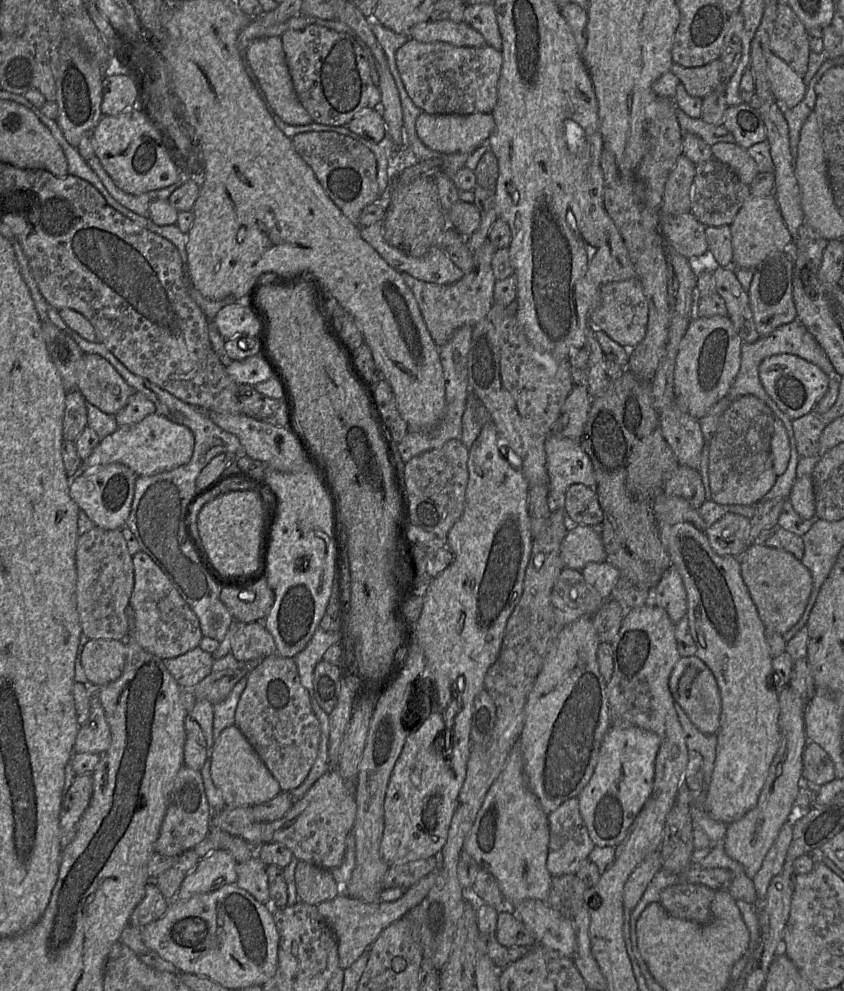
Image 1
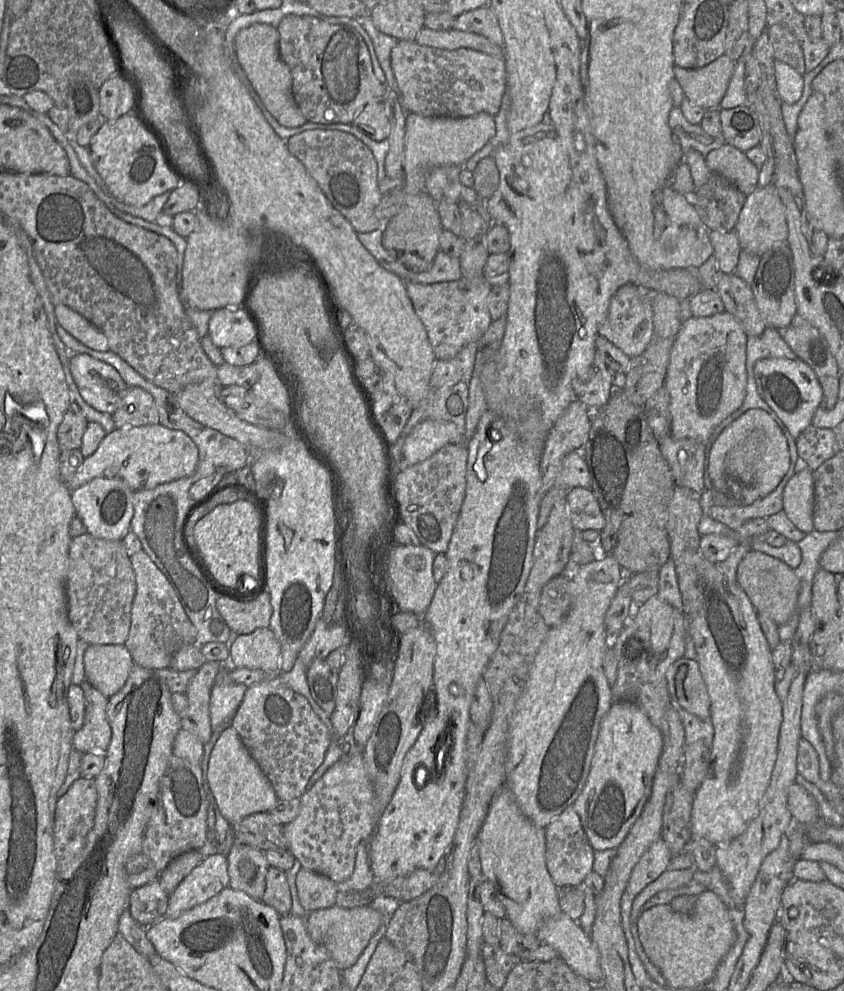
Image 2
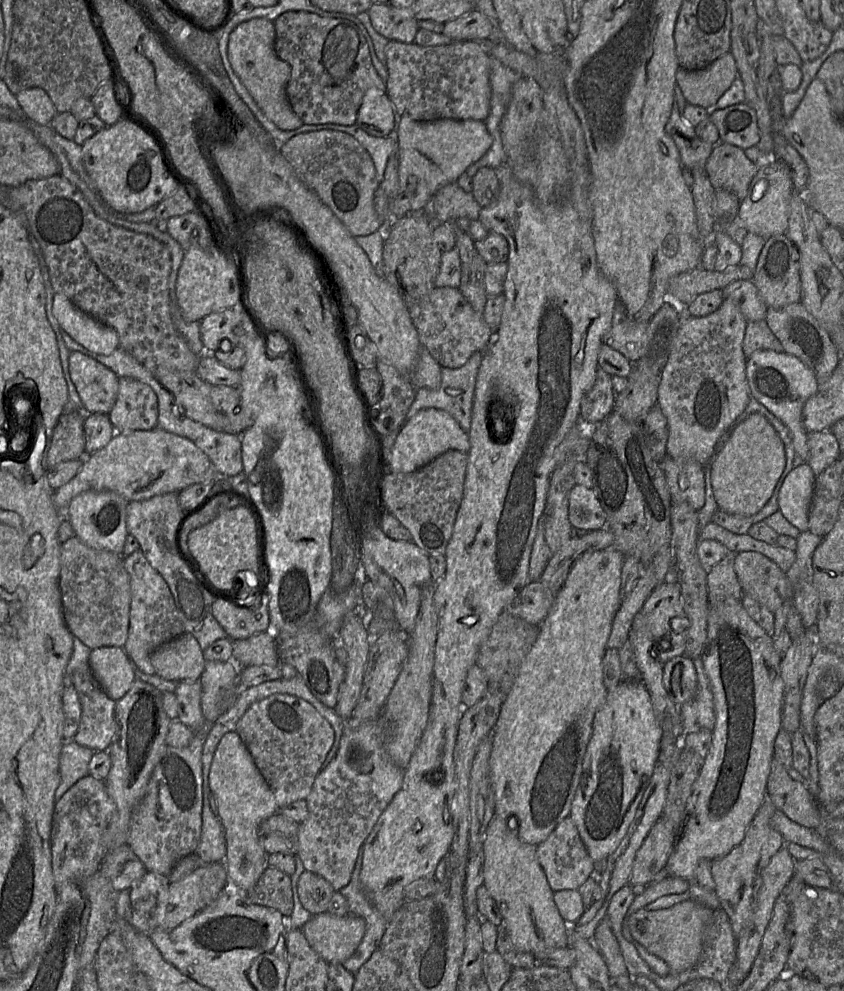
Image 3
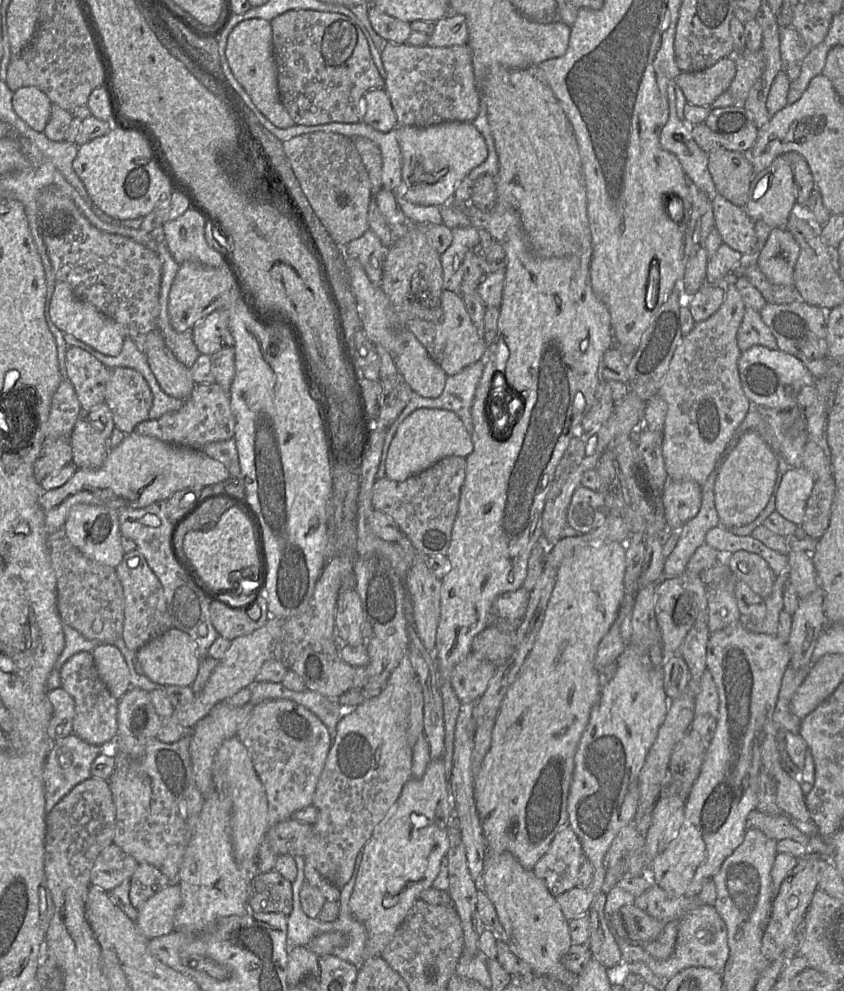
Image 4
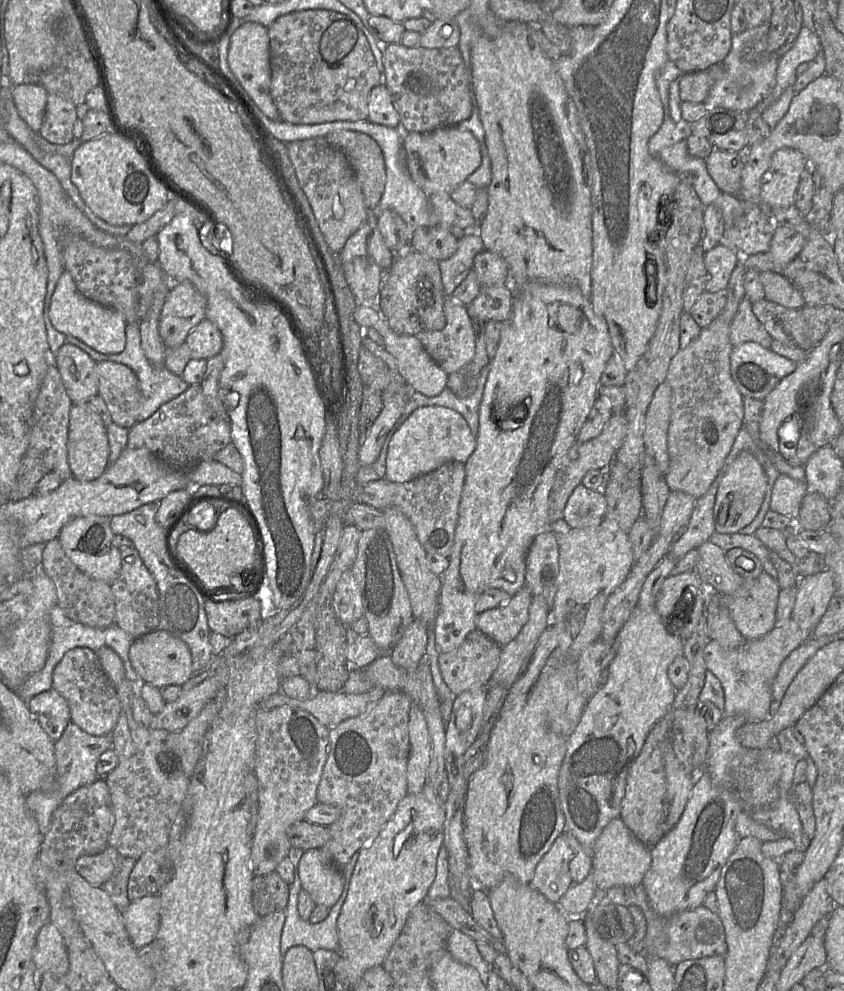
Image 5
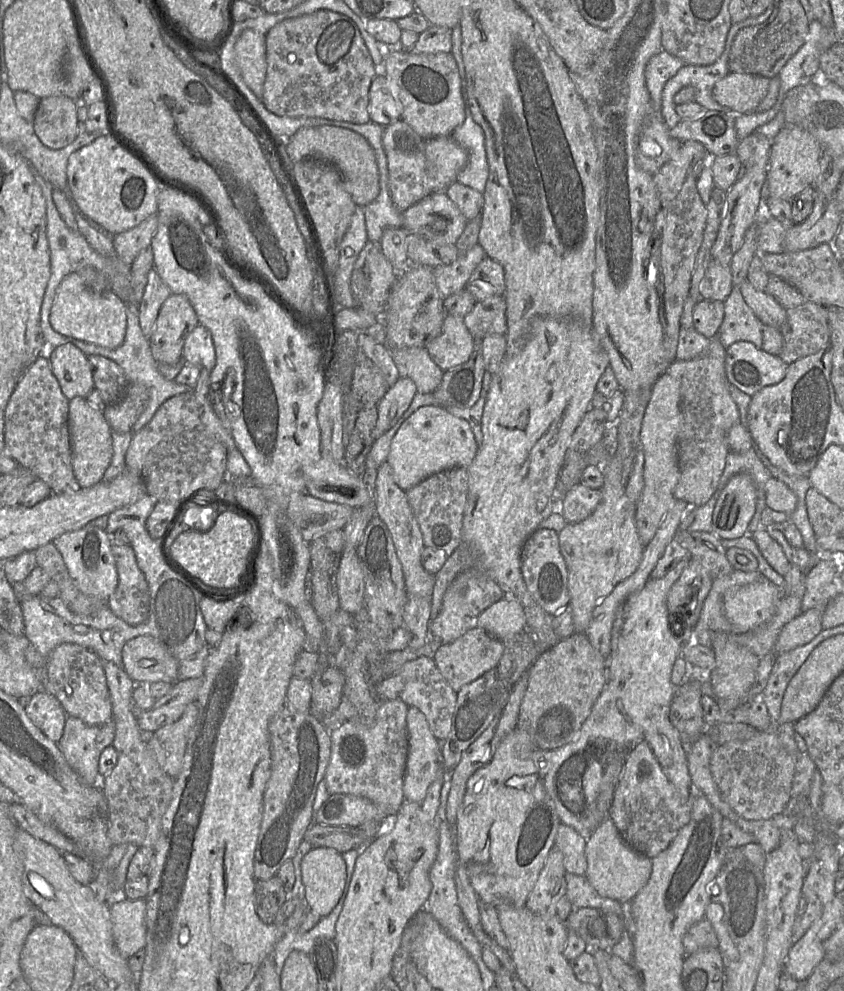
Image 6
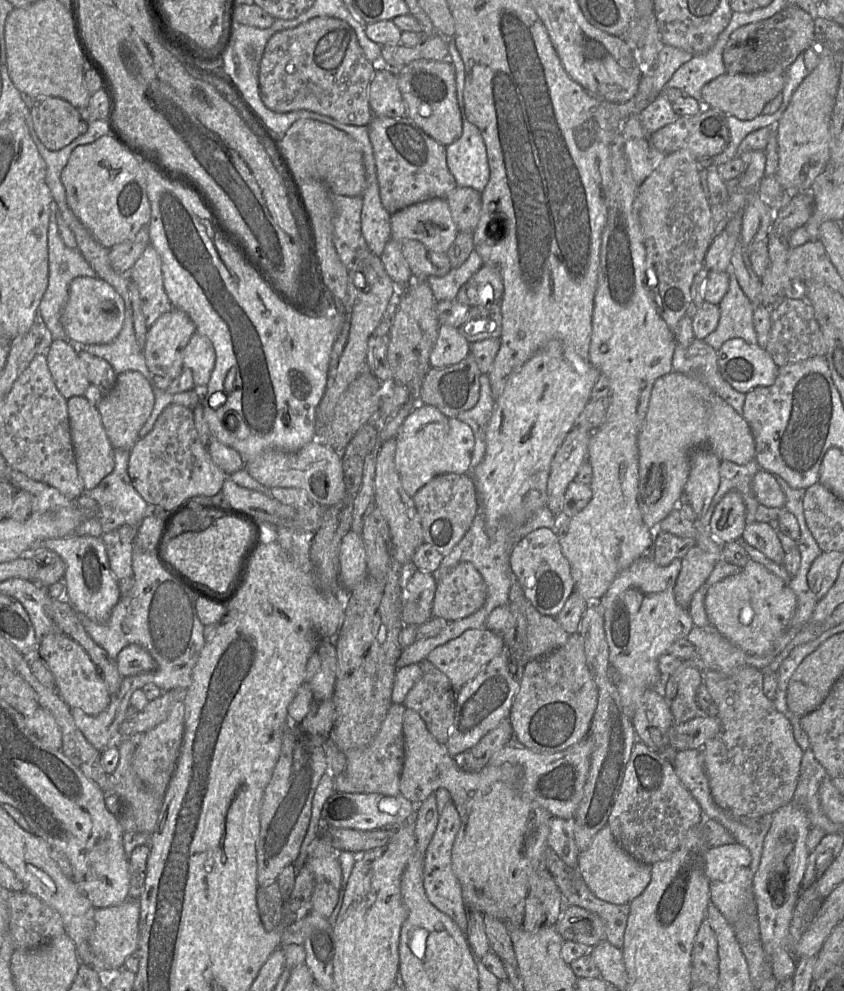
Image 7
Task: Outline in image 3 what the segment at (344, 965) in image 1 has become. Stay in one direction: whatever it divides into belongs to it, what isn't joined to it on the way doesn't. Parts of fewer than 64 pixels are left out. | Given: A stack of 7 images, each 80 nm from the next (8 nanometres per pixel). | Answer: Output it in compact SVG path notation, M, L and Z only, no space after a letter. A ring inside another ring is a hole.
M323 912L302 927L310 947L327 963L343 964L359 946L366 930L362 917Z

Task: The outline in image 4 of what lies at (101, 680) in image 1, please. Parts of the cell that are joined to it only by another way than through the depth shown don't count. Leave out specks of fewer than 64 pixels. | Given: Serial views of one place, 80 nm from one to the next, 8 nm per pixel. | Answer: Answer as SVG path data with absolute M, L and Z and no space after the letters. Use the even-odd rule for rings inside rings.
M98 644L92 655L101 680L120 700L131 688L130 671L121 651L115 645Z

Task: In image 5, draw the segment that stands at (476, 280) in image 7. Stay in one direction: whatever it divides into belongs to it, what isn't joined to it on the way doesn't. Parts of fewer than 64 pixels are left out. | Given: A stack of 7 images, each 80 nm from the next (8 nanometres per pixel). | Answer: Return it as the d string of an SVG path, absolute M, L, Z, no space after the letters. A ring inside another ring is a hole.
M487 249L474 257L473 269L481 287L498 287L509 284L509 268L497 253Z

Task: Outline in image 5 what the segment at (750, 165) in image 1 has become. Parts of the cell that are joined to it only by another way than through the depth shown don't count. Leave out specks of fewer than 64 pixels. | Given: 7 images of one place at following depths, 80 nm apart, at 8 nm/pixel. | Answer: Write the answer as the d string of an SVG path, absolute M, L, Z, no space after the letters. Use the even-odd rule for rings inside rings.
M715 149L705 160L707 171L719 190L738 196L744 167L739 154L734 151Z

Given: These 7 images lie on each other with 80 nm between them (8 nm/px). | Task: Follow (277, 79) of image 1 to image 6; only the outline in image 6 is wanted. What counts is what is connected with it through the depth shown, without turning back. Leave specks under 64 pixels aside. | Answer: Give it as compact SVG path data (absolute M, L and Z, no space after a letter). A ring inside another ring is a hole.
M246 29L235 44L235 59L243 80L261 101L267 71L265 39L265 35Z

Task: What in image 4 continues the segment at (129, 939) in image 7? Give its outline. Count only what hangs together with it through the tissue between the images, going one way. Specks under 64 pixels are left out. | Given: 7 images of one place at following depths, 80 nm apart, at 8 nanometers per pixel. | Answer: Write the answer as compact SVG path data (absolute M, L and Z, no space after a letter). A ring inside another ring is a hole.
M170 882L137 909L135 924L147 940L167 935L174 931L174 917L180 905L180 887L176 882Z

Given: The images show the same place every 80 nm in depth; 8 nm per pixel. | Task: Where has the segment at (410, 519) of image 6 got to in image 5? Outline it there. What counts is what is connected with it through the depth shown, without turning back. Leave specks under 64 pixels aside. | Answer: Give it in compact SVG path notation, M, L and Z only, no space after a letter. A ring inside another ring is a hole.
M386 508L382 511L386 520L385 532L392 543L397 565L409 595L413 616L426 626L432 625L438 614L442 587L441 576L434 574L429 569L426 558L427 552L419 542L410 520L396 508Z

